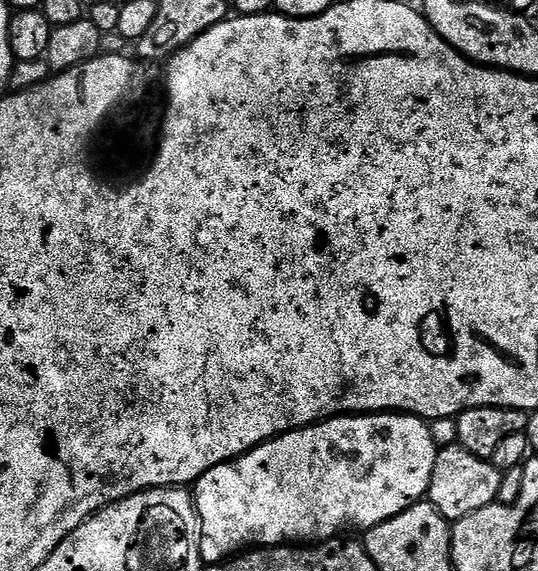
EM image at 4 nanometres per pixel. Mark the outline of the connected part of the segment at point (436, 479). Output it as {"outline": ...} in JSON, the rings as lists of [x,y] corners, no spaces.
{"outline":[[[454,443],[449,448],[437,451],[434,474],[430,474],[427,503],[436,507],[438,514],[442,514],[442,518],[446,518],[449,522],[461,520],[497,503],[501,475],[491,460],[478,458],[470,454],[470,450]]]}

